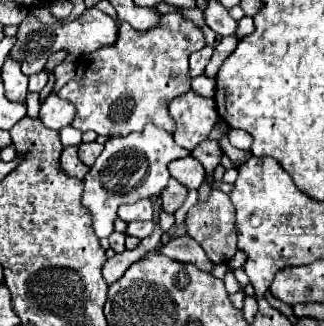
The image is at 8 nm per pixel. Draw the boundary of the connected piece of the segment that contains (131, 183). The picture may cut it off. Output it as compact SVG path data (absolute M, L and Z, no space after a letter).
M147 125L145 131L141 133L131 133L125 137L111 137L105 143L105 149L97 157L95 165L85 175L85 189L83 189L83 199L81 199L83 207L91 215L95 235L101 239L113 233L113 223L119 219L117 209L121 205L139 201L143 197L159 195L169 181L167 165L187 155L189 151L185 151L183 147L177 147L173 137L155 125Z

